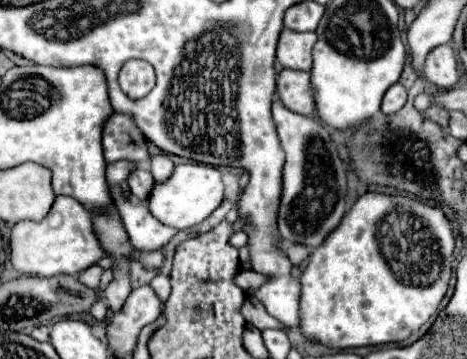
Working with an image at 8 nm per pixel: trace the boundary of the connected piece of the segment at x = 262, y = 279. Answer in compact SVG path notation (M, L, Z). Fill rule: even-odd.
M244 269L240 271L240 274L236 276L235 280L236 284L238 284L245 293L254 293L268 280L268 277L253 270Z

